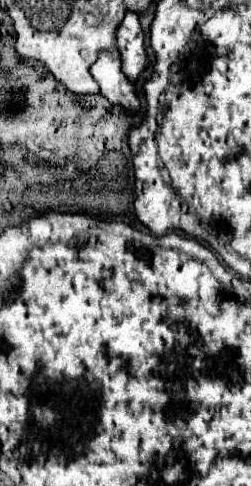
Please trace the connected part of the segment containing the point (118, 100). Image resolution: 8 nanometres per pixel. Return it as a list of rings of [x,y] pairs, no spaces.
[[[102,52],[98,60],[90,68],[94,80],[100,86],[100,92],[106,100],[112,104],[122,106],[126,112],[138,112],[140,100],[134,92],[134,86],[126,80],[126,76],[120,70],[120,54],[114,52]]]

